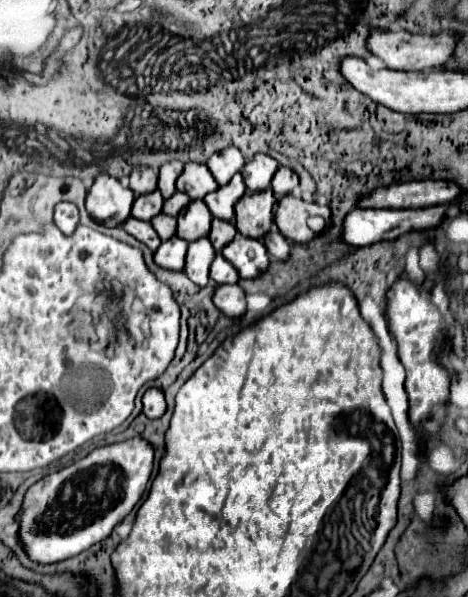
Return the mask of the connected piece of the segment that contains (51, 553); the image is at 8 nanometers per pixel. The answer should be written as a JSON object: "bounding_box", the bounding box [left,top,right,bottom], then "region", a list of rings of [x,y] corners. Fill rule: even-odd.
{"bounding_box":[19,438,151,562],"region":[[[131,438],[97,448],[83,460],[45,476],[27,490],[19,514],[25,552],[35,562],[59,562],[105,540],[141,500],[151,470],[151,444],[143,438]]]}

